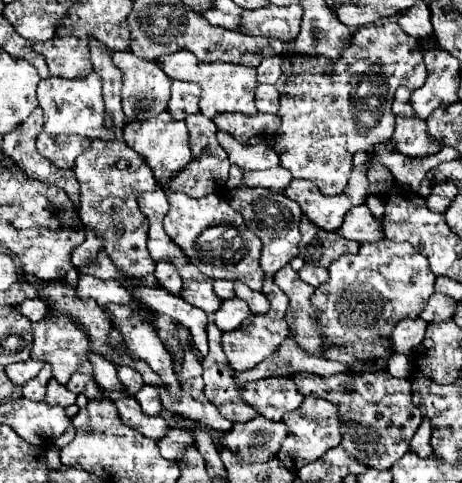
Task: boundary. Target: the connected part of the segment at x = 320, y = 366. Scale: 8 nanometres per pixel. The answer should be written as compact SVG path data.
M294 333L288 335L288 339L284 339L280 343L280 349L270 355L268 359L264 359L258 367L246 371L246 373L232 373L240 383L246 381L254 381L254 379L264 379L264 377L290 377L294 373L314 373L314 375L322 375L322 377L330 377L330 375L338 375L338 373L352 373L350 367L338 363L338 361L330 361L324 357L316 357L316 355L308 355L302 351L302 347L294 341Z

